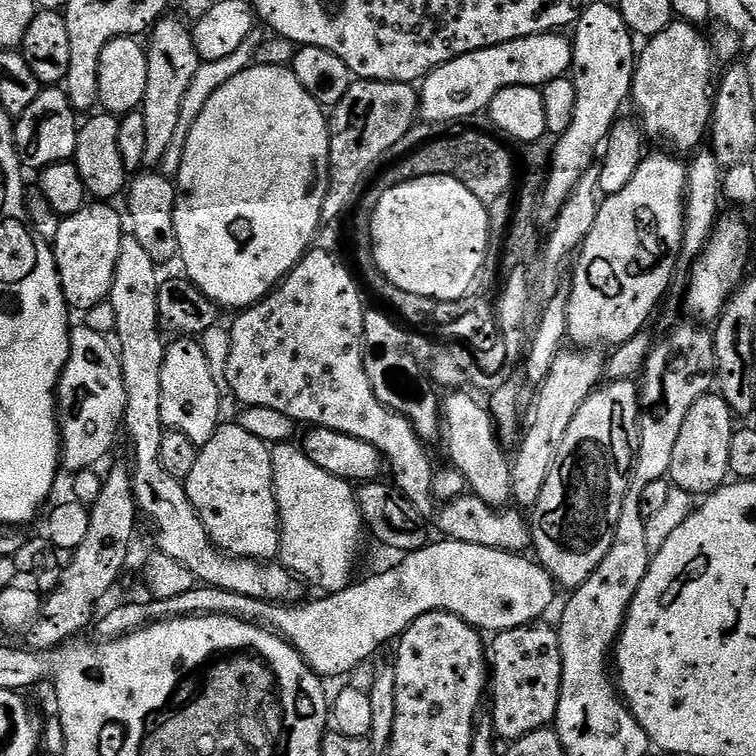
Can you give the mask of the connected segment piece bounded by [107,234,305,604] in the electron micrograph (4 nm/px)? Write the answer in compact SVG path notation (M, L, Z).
M130 234L125 235L122 246L118 250L118 266L114 266L114 282L107 303L110 305L112 313L116 315L114 336L120 339L118 355L126 386L126 410L122 428L126 436L128 432L129 438L132 439L132 452L136 455L136 468L131 469L136 507L143 515L145 512L149 522L156 527L155 547L170 558L174 558L174 562L182 562L182 566L186 566L186 570L190 570L200 584L209 584L218 590L230 590L234 594L246 594L246 598L271 600L281 604L303 601L305 596L303 590L300 589L301 581L293 576L283 564L263 560L242 560L220 551L208 537L206 526L200 521L200 515L194 510L183 483L170 478L170 474L166 474L166 470L162 470L162 438L166 431L162 422L162 362L164 361L166 340L163 340L165 337L162 335L160 315L158 314L158 294L162 276L156 272L159 271L154 258L150 258L150 254L146 254L146 250L138 243L138 238L134 238Z

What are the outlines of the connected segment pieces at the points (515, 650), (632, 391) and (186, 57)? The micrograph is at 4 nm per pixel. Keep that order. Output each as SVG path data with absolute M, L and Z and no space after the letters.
M548 622L495 633L490 640L490 700L492 727L499 739L515 742L556 719L562 690L560 633Z
M613 380L597 387L592 395L582 402L570 430L562 438L552 463L550 474L546 474L546 486L534 505L530 527L535 559L552 575L561 589L575 590L594 574L598 562L606 558L606 550L614 542L618 526L618 514L622 514L622 502L628 493L630 473L634 463L634 436L628 431L635 429L640 415L638 388L632 380Z
M172 14L165 15L152 25L150 35L147 37L149 40L146 40L148 54L146 94L138 110L142 118L146 118L143 167L148 170L159 169L162 158L166 154L166 146L170 146L170 142L174 139L178 114L182 110L182 98L186 98L186 90L202 63L194 50L191 27L183 19L180 20L175 20Z

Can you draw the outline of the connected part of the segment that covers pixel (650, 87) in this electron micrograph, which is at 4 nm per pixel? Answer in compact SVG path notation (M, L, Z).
M674 22L662 34L651 37L638 52L636 67L632 70L630 104L640 115L639 127L645 137L665 140L676 148L697 149L700 139L705 139L712 122L714 76L712 80L712 48L699 36L697 29L687 22Z

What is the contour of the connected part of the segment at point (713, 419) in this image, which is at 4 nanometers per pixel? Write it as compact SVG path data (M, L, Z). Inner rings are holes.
M719 394L698 398L682 422L682 434L674 446L674 458L670 458L668 476L675 487L686 491L693 498L703 498L723 488L730 473L730 438L734 431L734 417L730 406Z

